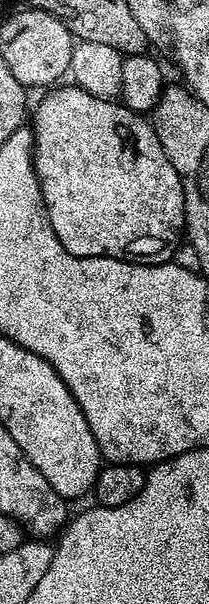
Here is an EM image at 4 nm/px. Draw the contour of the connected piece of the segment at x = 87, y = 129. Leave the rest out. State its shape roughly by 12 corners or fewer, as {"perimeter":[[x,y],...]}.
{"perimeter":[[77,86],[33,109],[64,250],[171,259],[182,183],[145,115]]}

